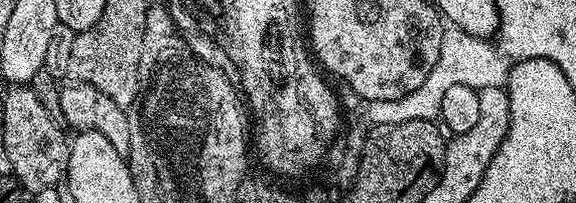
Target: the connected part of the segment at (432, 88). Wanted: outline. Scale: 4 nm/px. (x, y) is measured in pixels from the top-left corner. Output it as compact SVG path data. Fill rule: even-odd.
M460 31L442 32L441 42L439 43L439 57L431 75L427 75L427 79L423 79L423 87L419 87L419 91L411 91L398 101L368 102L368 124L370 126L390 125L391 123L403 123L411 119L436 122L441 112L443 95L446 93L447 87L462 85L480 91L504 86L507 81L507 64L505 65L504 59L501 58L500 51L489 44L493 43L479 37L473 37L470 33Z

